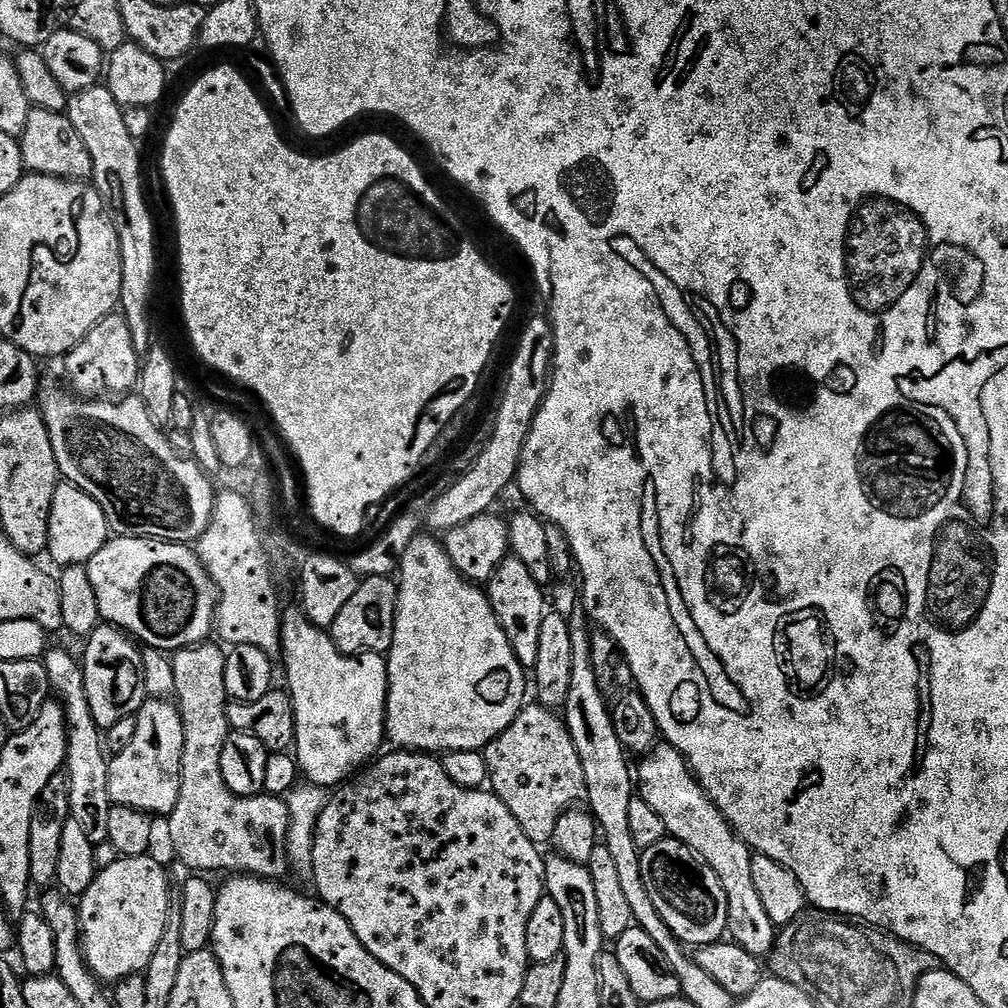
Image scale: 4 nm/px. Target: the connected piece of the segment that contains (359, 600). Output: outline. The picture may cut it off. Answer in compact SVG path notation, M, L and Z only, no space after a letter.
M369 576L357 583L350 602L342 606L338 618L334 618L330 635L334 646L343 656L361 656L363 652L387 654L394 642L396 625L396 593L398 584L392 576Z

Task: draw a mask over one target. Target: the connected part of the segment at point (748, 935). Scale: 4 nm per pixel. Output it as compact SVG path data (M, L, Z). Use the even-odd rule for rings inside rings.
M667 742L657 743L651 752L635 769L634 776L638 781L639 799L645 800L662 822L666 822L666 830L671 839L690 846L718 874L718 882L722 882L722 890L726 890L728 903L727 935L742 950L750 950L750 954L761 958L767 957L778 935L778 925L766 914L762 907L762 898L754 887L754 878L750 871L754 855L747 842L726 822L726 818L718 810L718 806L702 790L700 783L688 767L688 761L677 748L670 747Z

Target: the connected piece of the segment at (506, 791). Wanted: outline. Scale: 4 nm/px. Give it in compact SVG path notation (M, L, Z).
M535 702L525 703L520 713L482 749L488 767L491 791L514 814L522 834L538 846L549 843L558 818L585 799L582 761L574 750L574 738L564 725L563 715Z

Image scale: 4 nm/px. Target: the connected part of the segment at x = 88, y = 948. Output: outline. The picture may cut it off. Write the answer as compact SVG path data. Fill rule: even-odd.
M151 855L126 856L114 862L114 866L99 869L92 885L79 897L80 944L84 948L88 969L101 982L125 980L128 976L143 973L150 966L150 958L154 958L154 950L158 950L158 942L162 942L172 897L163 866L152 859Z

